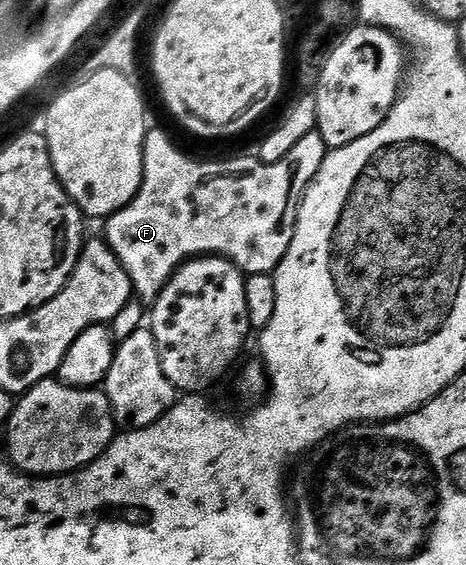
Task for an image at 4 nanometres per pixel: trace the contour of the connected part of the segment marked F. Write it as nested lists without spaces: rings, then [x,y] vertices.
[[[156,128],[149,129],[144,138],[144,179],[140,185],[140,190],[134,196],[134,200],[130,200],[130,204],[126,204],[118,213],[111,214],[106,219],[105,226],[108,227],[102,231],[109,248],[114,252],[114,256],[118,256],[122,268],[126,268],[126,276],[130,276],[135,297],[144,304],[155,302],[164,285],[172,279],[176,270],[190,258],[202,258],[205,256],[229,258],[239,270],[244,271],[245,275],[272,274],[275,272],[278,264],[282,264],[286,252],[290,252],[290,240],[294,240],[294,232],[298,224],[298,212],[304,199],[304,193],[308,190],[308,185],[314,180],[314,176],[318,176],[329,149],[329,146],[322,140],[322,136],[318,132],[314,132],[310,136],[305,136],[286,156],[282,156],[282,160],[278,160],[278,164],[266,164],[261,162],[259,157],[256,156],[252,156],[252,158],[232,158],[229,162],[199,162],[196,158],[187,158],[168,139],[166,131],[156,130]]]

